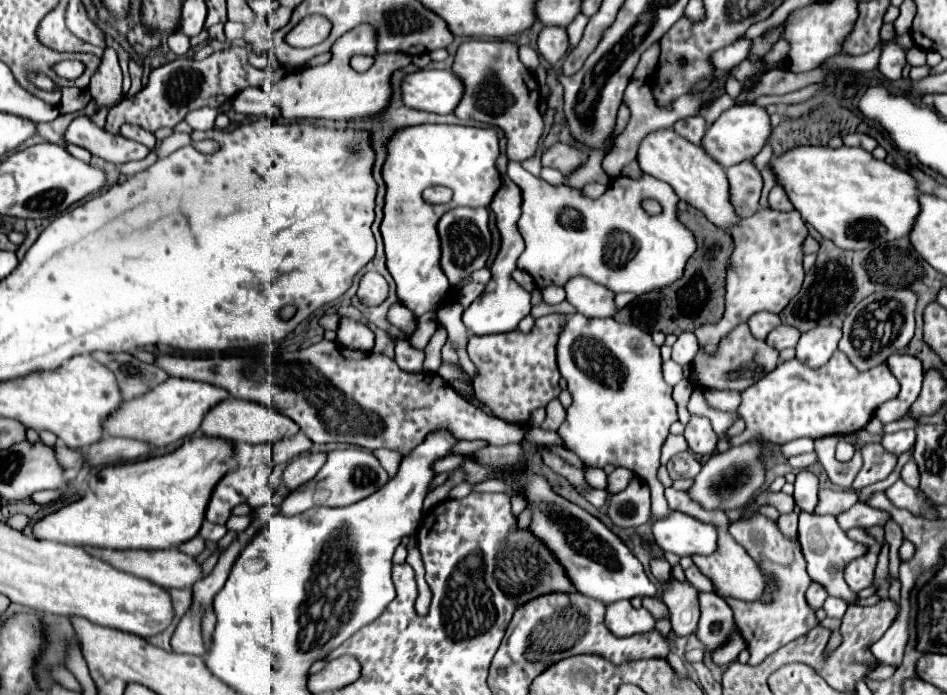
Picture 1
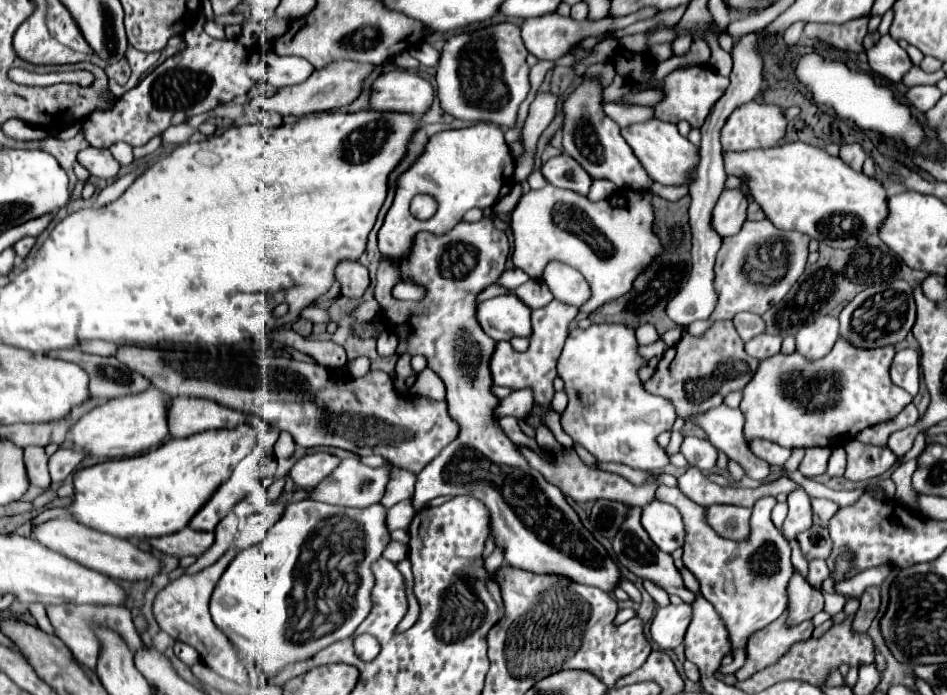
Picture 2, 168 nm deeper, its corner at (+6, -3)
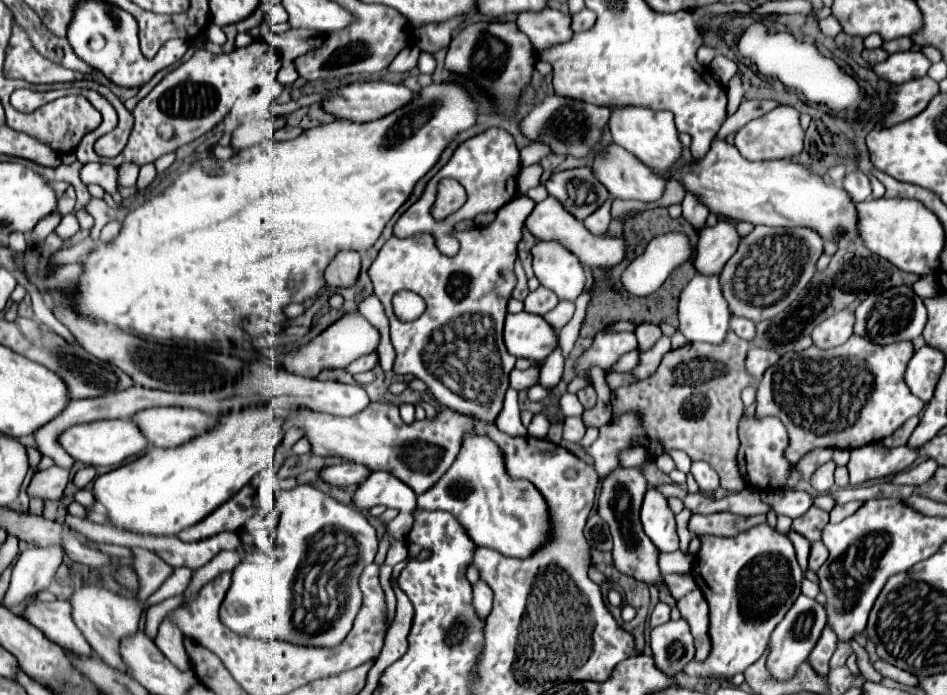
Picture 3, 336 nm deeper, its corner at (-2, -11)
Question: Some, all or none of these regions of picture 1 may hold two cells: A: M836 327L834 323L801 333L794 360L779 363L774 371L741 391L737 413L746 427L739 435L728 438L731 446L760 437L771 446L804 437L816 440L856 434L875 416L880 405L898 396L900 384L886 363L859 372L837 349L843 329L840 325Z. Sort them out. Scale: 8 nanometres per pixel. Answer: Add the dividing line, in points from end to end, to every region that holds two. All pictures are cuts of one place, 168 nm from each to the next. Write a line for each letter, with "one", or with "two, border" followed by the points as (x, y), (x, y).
A: two, border (837, 349), (824, 363), (815, 368), (808, 367), (795, 356)

